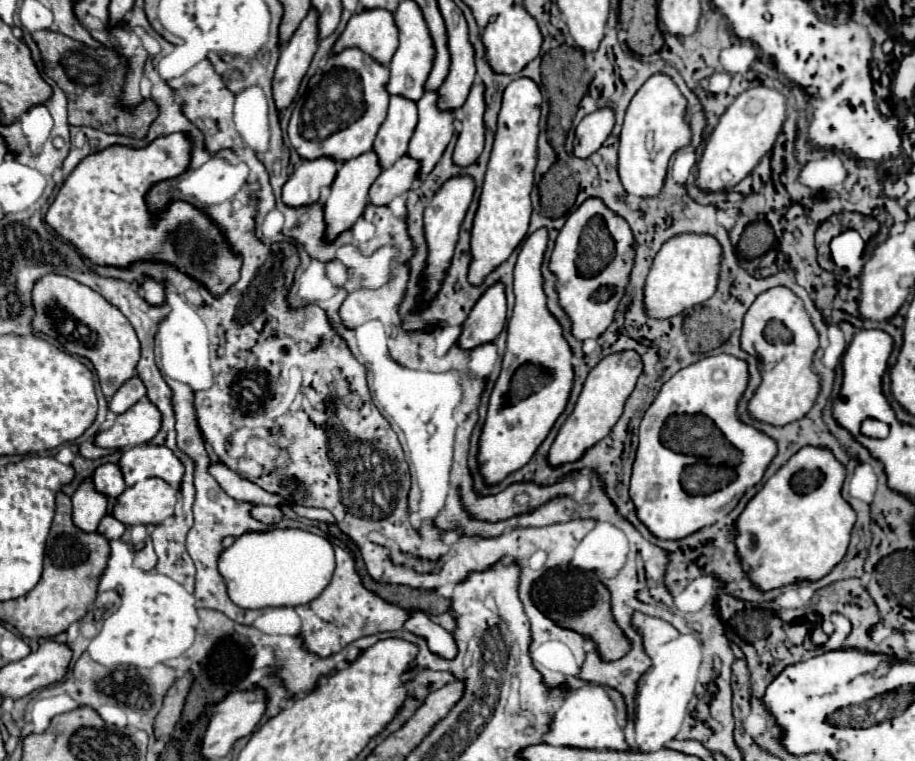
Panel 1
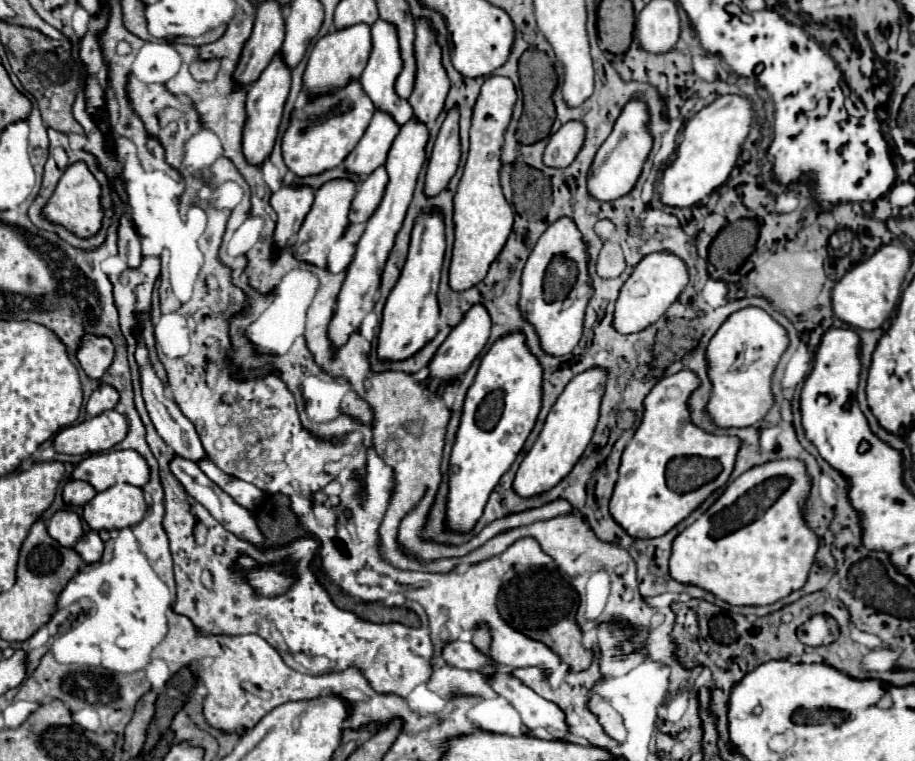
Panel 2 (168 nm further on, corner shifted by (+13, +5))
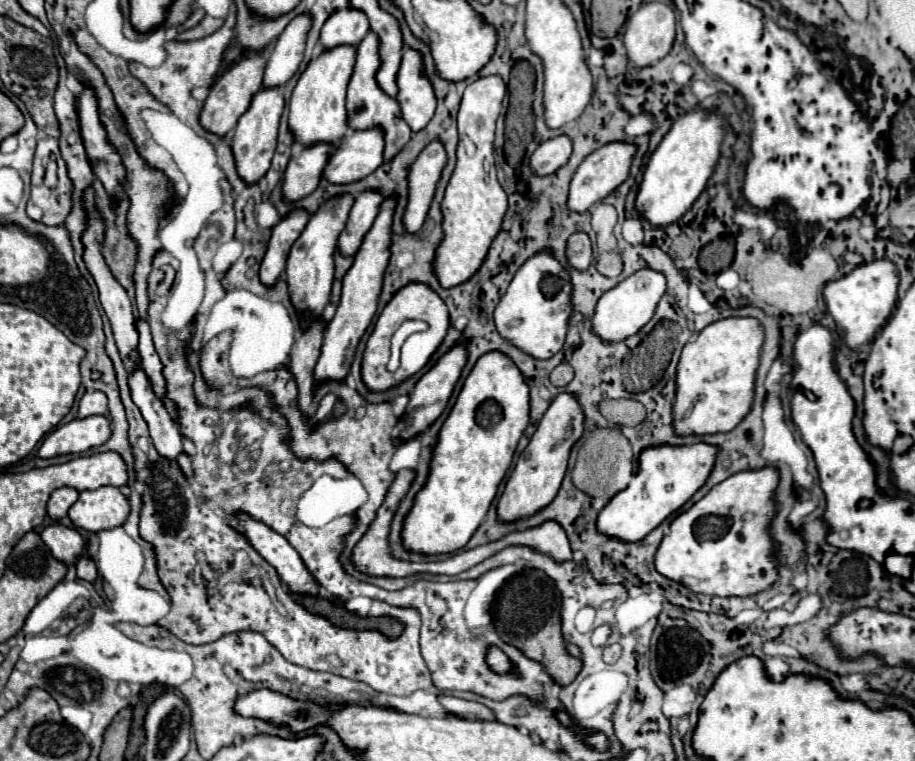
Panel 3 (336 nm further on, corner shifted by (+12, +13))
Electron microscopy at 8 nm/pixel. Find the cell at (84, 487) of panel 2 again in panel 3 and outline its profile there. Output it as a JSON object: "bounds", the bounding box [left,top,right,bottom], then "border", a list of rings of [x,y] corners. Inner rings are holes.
{"bounds":[47,487,79,521],"border":[[[67,487],[55,489],[49,497],[49,503],[47,503],[47,515],[53,521],[61,521],[67,515],[69,507],[77,501],[77,497],[79,497],[79,493],[75,489],[67,489]]]}

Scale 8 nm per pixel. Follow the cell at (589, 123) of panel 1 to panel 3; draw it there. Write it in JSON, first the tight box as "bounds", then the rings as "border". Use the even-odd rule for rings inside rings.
{"bounds":[529,135,571,175],"border":[[[561,135],[561,137],[553,137],[545,143],[541,143],[533,155],[529,157],[529,167],[535,171],[535,175],[551,175],[555,173],[559,167],[563,167],[567,163],[567,157],[571,155],[571,141],[569,137]]]}

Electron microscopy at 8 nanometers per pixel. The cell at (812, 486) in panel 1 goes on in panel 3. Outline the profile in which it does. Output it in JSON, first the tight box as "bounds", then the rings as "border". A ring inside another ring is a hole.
{"bounds":[655,467,777,597],"border":[[[767,467],[761,471],[735,473],[729,479],[715,485],[701,501],[697,501],[693,507],[689,507],[673,519],[673,523],[669,525],[669,533],[663,535],[663,541],[655,553],[655,569],[663,577],[685,585],[693,593],[719,597],[747,597],[773,585],[773,581],[777,579],[775,557],[771,555],[775,541],[767,533],[767,527],[769,519],[775,513],[771,493],[777,485],[777,479],[777,469]]]}

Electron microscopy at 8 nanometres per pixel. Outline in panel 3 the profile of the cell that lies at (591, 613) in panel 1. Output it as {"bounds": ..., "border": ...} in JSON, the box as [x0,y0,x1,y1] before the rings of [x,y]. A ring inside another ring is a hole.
{"bounds":[493,571,581,687],"border":[[[521,571],[507,579],[495,597],[493,619],[499,637],[505,643],[517,647],[525,657],[541,663],[545,673],[557,685],[565,687],[577,677],[581,661],[571,657],[565,649],[559,621],[559,593],[555,593],[555,585],[551,585],[551,581],[547,581],[541,571]]]}

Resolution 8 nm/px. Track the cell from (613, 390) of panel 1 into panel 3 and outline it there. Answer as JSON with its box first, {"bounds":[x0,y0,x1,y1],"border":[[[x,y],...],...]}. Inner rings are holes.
{"bounds":[497,393,583,523],"border":[[[561,393],[553,399],[551,407],[547,409],[547,413],[543,415],[543,419],[537,425],[535,435],[531,437],[529,445],[525,447],[525,451],[521,453],[503,495],[499,497],[497,503],[497,517],[503,523],[515,523],[519,519],[527,519],[531,515],[535,515],[537,511],[541,511],[543,507],[547,507],[563,481],[563,475],[567,471],[567,459],[569,459],[569,451],[571,445],[581,437],[583,433],[583,411],[577,403],[575,397],[571,397],[569,393]],[[571,429],[571,437],[567,437],[567,431]]]}

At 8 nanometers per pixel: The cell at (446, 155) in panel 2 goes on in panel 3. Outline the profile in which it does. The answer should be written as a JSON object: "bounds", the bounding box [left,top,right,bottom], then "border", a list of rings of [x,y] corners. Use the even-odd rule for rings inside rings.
{"bounds":[403,141,447,233],"border":[[[431,141],[411,163],[407,175],[407,207],[403,213],[403,227],[407,233],[415,233],[421,229],[445,161],[447,157],[443,145],[439,145],[439,141]]]}

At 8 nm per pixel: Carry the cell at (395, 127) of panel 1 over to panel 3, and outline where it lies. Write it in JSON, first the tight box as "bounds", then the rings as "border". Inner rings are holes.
{"bounds":[323,129,383,185],"border":[[[349,129],[329,155],[323,177],[335,185],[347,185],[371,175],[383,163],[379,133],[355,133]]]}

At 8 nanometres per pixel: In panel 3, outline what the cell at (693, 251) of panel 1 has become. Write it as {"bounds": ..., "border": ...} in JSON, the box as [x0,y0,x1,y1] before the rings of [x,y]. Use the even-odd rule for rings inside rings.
{"bounds":[591,269,667,343],"border":[[[643,269],[603,293],[595,305],[595,313],[591,317],[591,329],[593,335],[597,335],[603,343],[617,343],[631,335],[635,335],[655,313],[655,307],[659,299],[663,297],[667,289],[665,277],[661,273],[655,273],[651,269]]]}

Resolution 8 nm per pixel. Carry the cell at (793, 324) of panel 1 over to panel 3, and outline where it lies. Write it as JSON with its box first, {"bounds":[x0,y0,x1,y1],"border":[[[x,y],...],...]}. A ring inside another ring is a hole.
{"bounds":[673,319,763,435],"border":[[[721,319],[695,335],[683,351],[675,373],[673,431],[677,435],[713,435],[731,431],[751,409],[753,383],[763,345],[763,327],[757,319]]]}

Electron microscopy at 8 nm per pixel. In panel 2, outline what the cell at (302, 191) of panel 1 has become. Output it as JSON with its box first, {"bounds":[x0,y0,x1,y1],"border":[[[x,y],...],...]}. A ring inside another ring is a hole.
{"bounds":[270,183,314,245],"border":[[[284,183],[278,191],[272,193],[270,205],[278,215],[274,241],[278,241],[278,245],[288,245],[292,241],[306,213],[310,211],[312,201],[314,201],[314,189],[308,185]]]}

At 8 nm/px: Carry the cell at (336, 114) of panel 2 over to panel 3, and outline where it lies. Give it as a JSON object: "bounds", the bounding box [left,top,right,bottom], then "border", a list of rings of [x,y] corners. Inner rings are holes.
{"bounds":[283,143,333,203],"border":[[[319,143],[319,145],[303,149],[299,157],[289,161],[285,179],[283,179],[283,201],[285,203],[295,203],[311,195],[317,189],[331,149],[333,145]]]}

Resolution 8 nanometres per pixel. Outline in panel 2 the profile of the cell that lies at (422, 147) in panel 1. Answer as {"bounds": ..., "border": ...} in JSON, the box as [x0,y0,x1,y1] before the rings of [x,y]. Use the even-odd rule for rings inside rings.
{"bounds":[330,117,430,347],"border":[[[412,117],[408,123],[402,125],[398,137],[394,139],[394,143],[390,147],[390,153],[386,159],[386,171],[390,175],[390,181],[386,185],[386,193],[382,197],[380,207],[376,209],[376,213],[366,223],[366,229],[364,229],[358,245],[356,245],[356,255],[354,255],[354,261],[350,263],[350,271],[348,271],[346,281],[342,285],[342,291],[338,295],[338,309],[336,309],[334,319],[330,323],[330,339],[332,339],[334,347],[344,345],[348,341],[350,333],[362,325],[362,319],[374,307],[372,295],[380,285],[380,265],[388,259],[388,253],[394,245],[394,237],[400,231],[406,209],[412,201],[418,173],[426,161],[428,139],[430,139],[430,133],[428,133],[426,123]]]}

